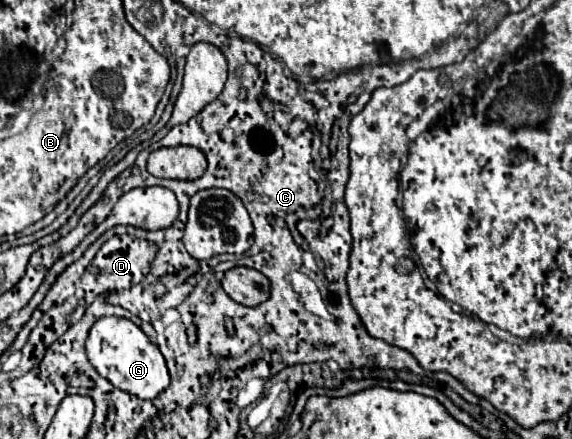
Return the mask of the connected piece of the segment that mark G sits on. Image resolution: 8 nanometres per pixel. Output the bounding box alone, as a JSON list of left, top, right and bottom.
[87,317,169,399]

